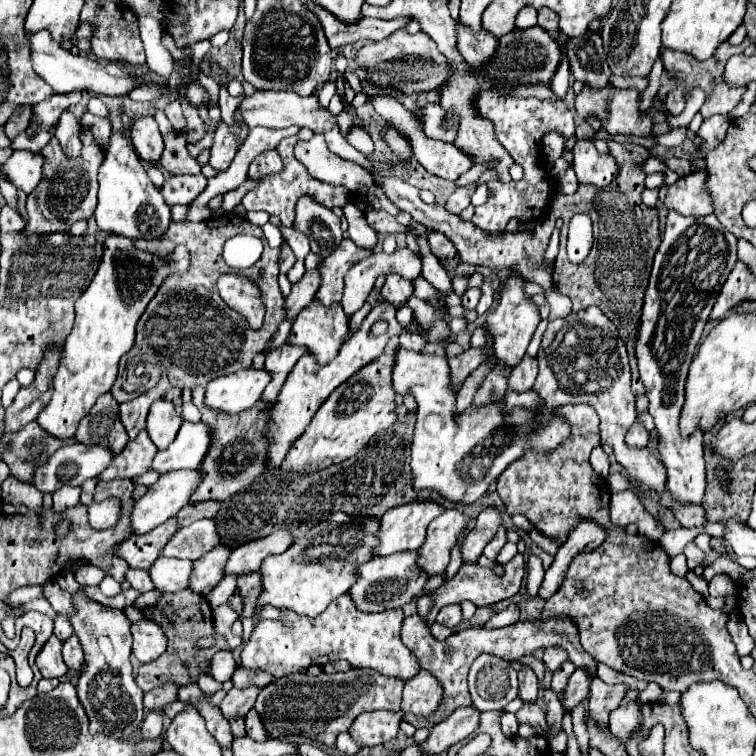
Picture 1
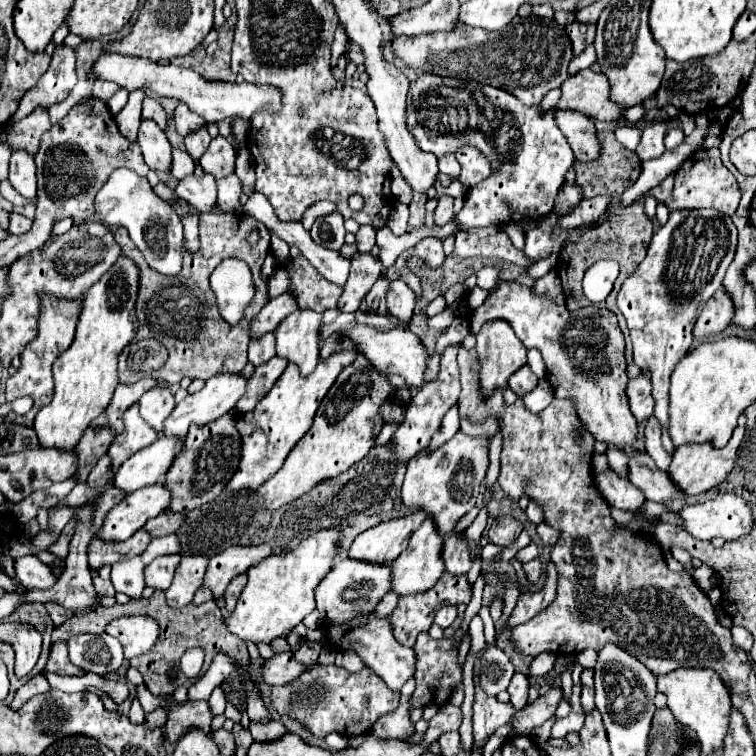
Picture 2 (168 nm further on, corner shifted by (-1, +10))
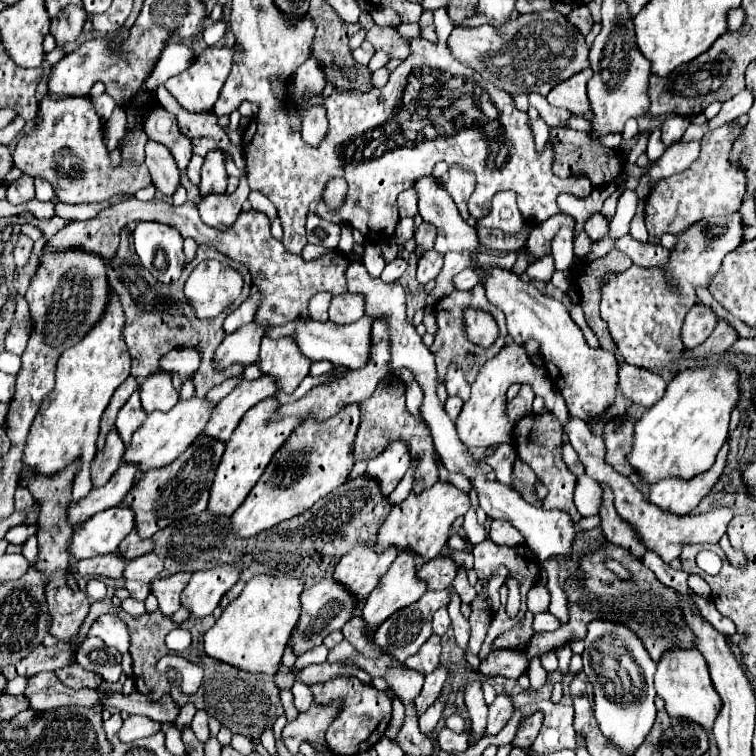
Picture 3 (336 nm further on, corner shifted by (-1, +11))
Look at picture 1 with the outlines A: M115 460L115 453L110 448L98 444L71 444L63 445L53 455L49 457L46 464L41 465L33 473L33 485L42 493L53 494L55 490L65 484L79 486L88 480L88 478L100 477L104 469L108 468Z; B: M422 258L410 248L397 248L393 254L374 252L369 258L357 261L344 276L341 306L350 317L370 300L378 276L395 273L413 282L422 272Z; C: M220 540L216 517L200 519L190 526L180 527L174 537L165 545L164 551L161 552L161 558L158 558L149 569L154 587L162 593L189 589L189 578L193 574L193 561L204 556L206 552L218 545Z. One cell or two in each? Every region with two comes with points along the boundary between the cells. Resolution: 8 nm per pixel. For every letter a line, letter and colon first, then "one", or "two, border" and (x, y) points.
A: one
B: one
C: two, border (161, 556), (180, 557), (192, 561)

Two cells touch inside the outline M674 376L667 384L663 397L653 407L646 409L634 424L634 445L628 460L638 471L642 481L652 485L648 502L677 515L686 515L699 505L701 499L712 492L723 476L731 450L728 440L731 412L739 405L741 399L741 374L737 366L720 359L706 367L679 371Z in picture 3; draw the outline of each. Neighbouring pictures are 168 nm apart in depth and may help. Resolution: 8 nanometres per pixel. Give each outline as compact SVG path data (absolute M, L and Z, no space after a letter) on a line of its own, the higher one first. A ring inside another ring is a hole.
M722 359L706 367L679 371L674 376L667 384L663 397L653 407L646 409L634 424L634 445L628 455L629 464L638 471L643 482L651 485L666 477L689 479L708 471L713 466L719 450L728 440L731 412L739 405L741 399L740 370Z
M726 440L723 448L719 450L713 466L696 477L682 479L682 477L666 477L652 484L648 502L667 509L677 515L691 513L697 507L701 499L712 492L718 485L728 461L731 450L730 440Z

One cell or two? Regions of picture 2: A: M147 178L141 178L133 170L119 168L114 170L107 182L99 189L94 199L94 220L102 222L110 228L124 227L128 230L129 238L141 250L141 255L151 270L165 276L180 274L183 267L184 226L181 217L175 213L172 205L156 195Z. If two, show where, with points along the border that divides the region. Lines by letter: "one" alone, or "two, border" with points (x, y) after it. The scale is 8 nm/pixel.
A: one

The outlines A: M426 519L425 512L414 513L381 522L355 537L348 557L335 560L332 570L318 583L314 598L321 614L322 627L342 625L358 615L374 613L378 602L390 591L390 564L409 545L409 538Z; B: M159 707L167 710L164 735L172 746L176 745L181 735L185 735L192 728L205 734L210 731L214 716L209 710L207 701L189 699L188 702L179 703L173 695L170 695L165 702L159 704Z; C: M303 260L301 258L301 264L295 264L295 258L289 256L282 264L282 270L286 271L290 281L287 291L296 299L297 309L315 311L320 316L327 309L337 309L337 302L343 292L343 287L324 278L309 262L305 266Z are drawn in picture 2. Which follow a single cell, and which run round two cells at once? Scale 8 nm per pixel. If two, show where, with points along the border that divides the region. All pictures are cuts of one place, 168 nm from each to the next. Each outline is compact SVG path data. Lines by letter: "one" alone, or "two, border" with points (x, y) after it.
A: two, border (347, 557), (368, 561), (389, 565)
B: one
C: one

